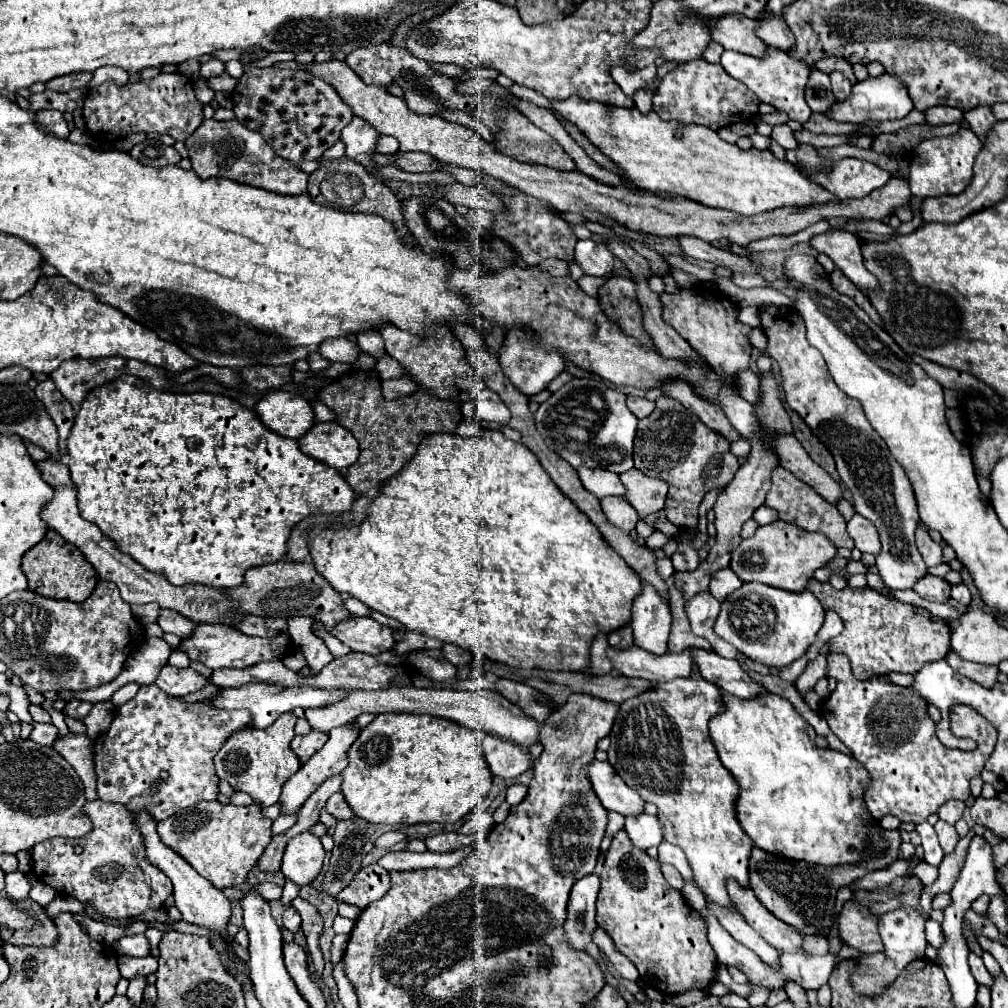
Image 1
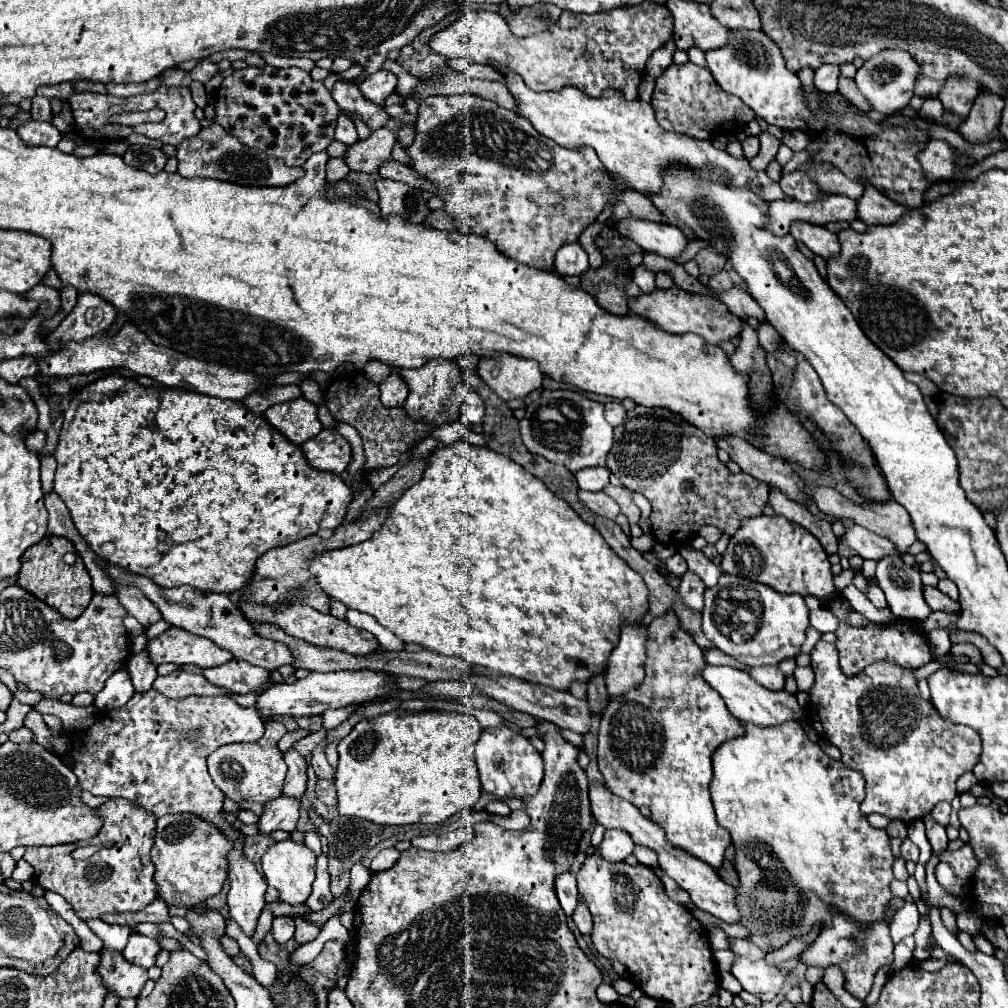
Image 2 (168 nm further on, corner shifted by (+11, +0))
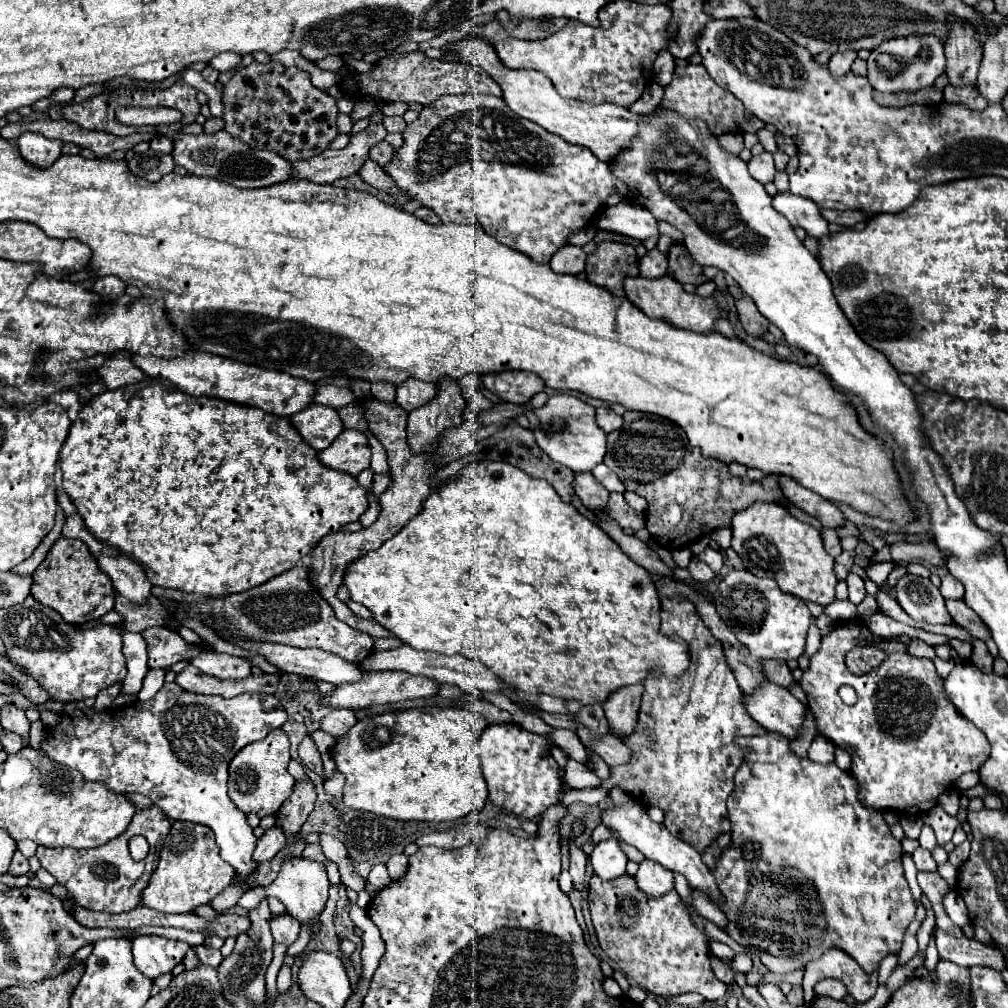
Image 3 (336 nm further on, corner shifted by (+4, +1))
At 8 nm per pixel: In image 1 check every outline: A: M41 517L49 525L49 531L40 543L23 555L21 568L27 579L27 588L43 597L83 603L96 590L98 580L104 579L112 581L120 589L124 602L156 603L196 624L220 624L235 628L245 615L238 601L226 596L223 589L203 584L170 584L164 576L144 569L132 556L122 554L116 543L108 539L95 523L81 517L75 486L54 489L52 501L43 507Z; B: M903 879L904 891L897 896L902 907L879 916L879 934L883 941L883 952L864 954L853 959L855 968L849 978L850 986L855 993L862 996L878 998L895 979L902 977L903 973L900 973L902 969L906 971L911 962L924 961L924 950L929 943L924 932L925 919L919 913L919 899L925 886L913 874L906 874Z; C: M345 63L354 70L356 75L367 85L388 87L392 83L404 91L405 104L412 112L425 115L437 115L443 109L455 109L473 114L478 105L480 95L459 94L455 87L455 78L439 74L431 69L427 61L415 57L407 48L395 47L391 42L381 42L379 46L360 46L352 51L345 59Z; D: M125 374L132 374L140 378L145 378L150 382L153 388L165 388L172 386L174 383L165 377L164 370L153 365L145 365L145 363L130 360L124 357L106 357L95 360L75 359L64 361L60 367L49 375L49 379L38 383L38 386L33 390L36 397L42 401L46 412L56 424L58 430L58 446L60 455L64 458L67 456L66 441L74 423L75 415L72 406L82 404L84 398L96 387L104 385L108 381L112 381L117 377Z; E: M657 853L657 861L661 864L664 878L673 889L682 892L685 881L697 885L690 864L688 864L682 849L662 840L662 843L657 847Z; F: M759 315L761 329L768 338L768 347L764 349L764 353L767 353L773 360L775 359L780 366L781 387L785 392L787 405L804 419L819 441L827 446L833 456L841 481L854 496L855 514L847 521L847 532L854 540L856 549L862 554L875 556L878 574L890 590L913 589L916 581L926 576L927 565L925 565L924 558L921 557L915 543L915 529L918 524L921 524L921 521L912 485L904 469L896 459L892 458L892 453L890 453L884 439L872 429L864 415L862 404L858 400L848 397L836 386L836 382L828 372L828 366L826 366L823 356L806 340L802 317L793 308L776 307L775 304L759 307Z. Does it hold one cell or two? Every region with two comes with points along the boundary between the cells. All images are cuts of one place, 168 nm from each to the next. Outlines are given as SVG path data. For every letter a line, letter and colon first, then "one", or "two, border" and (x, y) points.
A: two, border (49, 529), (52, 528), (63, 538), (71, 542), (93, 567), (99, 578)
B: one
C: one
D: two, border (51, 378), (56, 389), (72, 405)
E: two, border (661, 864), (670, 864), (684, 881)
F: two, border (855, 512), (857, 511), (865, 516), (877, 529), (880, 549), (879, 553), (875, 556)

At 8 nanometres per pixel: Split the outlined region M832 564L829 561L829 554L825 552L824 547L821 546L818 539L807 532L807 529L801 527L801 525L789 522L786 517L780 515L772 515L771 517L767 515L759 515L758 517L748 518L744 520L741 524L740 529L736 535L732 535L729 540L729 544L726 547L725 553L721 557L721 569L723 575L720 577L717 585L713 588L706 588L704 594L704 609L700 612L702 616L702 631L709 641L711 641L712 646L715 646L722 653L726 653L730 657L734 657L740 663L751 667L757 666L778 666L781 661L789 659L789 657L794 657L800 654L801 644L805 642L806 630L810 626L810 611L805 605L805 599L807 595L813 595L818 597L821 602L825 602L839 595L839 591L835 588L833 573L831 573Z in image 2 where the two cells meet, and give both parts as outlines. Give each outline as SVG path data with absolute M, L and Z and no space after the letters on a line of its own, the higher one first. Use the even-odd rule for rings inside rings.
M762 514L744 520L738 533L731 536L721 557L723 574L762 583L782 594L813 595L821 602L839 595L833 583L831 566L829 554L814 535L777 514L771 517Z
M723 574L717 585L705 590L704 609L700 612L702 631L712 646L740 663L751 667L778 666L781 661L800 654L801 644L805 642L806 630L810 626L810 611L803 598L798 594L779 593L772 587L749 579Z

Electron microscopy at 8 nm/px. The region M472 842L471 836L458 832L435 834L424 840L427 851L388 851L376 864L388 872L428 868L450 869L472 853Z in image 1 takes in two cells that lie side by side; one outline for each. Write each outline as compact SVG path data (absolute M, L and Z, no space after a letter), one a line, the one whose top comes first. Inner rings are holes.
M444 832L428 836L424 840L427 850L438 853L450 853L465 849L467 845L472 844L471 836L463 835L458 832Z
M470 844L465 849L450 853L438 853L432 851L410 852L388 851L376 864L388 872L402 872L416 869L442 868L450 869L455 867L472 853L474 845Z

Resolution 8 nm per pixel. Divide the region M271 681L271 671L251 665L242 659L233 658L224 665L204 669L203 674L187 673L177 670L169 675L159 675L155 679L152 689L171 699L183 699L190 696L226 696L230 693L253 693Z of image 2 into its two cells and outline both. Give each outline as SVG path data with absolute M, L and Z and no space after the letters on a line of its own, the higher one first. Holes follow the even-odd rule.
M237 658L231 659L228 663L224 663L224 665L219 665L219 667L204 669L202 675L205 676L209 683L222 687L222 689L227 689L230 693L237 694L253 693L271 681L271 671L251 665L251 663Z
M180 669L169 675L157 676L152 689L171 699L183 699L190 696L226 696L230 694L229 690L209 683L202 674L187 673Z

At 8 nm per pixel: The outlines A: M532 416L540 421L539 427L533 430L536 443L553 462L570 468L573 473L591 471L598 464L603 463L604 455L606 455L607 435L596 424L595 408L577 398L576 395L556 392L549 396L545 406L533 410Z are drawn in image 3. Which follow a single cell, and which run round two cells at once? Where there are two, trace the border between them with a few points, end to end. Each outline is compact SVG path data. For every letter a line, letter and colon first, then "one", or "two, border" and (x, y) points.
A: one

